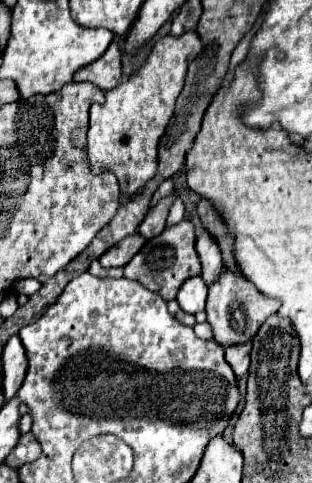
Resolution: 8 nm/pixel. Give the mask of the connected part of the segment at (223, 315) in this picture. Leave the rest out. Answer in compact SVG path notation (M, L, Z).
M223 267L223 275L219 275L217 281L209 285L209 297L207 297L207 309L205 309L207 321L213 327L215 341L219 341L223 347L253 339L257 329L263 325L263 321L271 313L277 313L277 309L279 309L279 301L273 301L271 297L263 297L263 293L251 287L247 277L239 273L239 267L233 271Z

